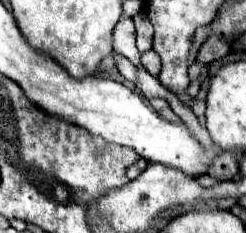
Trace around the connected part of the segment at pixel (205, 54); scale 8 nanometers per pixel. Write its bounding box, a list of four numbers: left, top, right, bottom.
[196,37,229,64]

